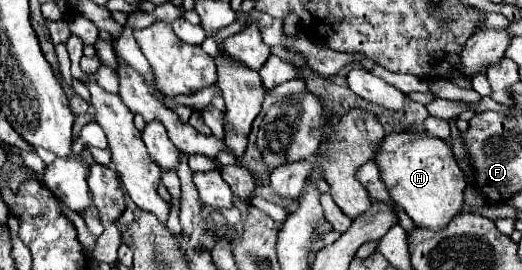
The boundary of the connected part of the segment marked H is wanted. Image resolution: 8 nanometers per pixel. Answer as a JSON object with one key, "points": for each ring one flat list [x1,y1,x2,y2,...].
{"points":[[415,132,389,134,383,138,375,162,383,172,391,200,407,212,415,226,439,232,461,212,463,188,467,184,447,142]]}

